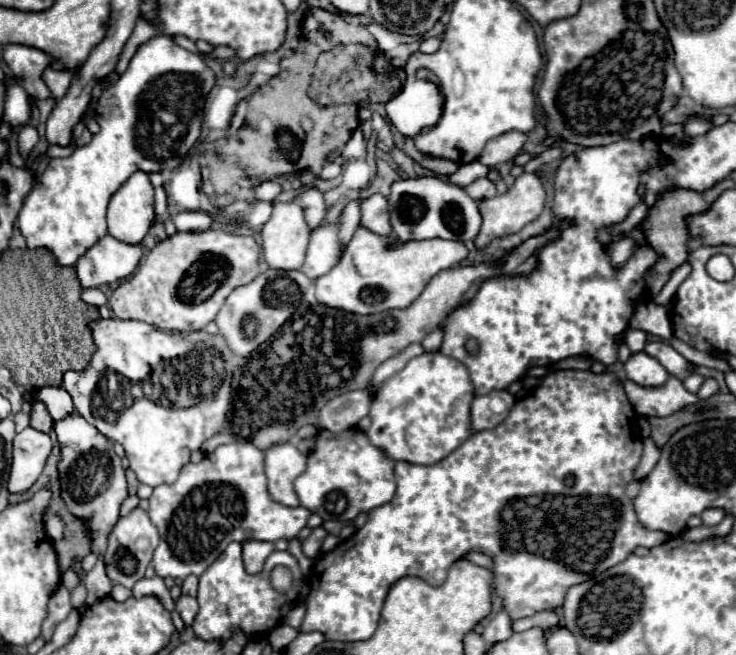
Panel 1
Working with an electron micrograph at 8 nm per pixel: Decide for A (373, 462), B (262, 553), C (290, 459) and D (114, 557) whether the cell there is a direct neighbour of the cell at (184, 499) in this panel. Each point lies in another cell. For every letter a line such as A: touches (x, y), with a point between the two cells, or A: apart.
A: touches (307, 508)
B: touches (258, 540)
C: touches (267, 489)
D: touches (157, 532)

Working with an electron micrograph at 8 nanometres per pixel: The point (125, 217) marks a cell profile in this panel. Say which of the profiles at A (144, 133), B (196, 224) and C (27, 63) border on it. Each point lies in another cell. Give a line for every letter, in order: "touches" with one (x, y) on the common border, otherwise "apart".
A: touches (115, 192)
B: apart
C: apart

